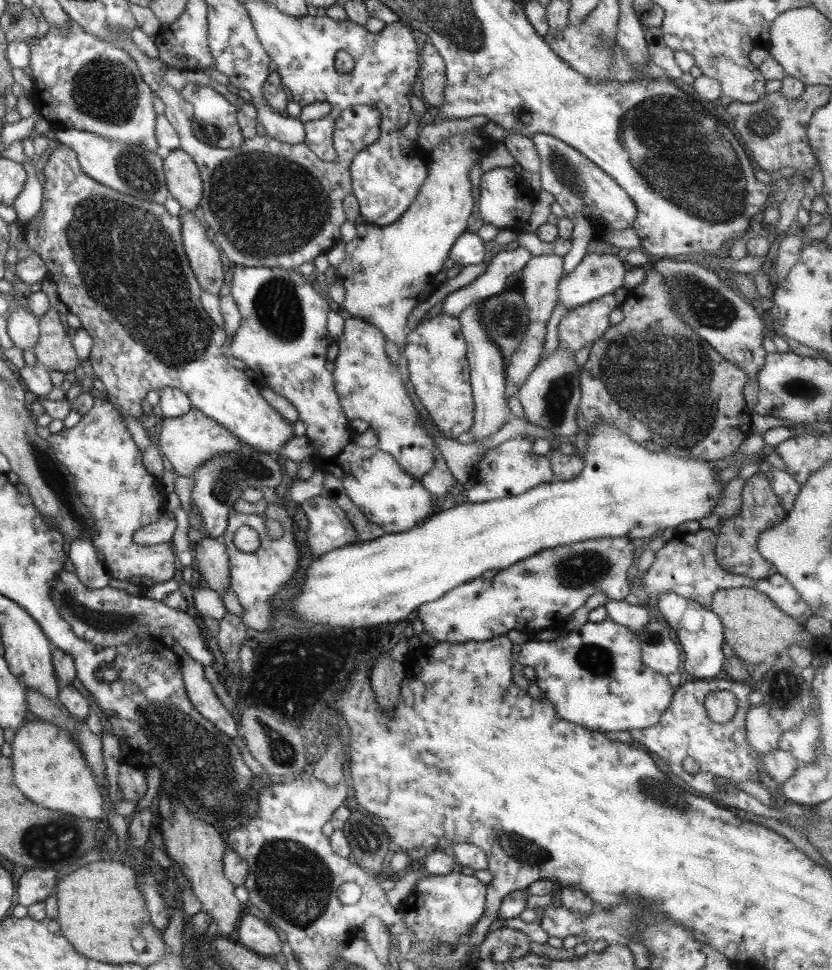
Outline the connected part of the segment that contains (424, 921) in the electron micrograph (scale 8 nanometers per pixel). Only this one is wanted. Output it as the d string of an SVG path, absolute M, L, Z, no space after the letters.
M458 870L448 876L432 875L422 878L412 889L414 892L408 894L397 910L404 917L406 927L414 933L418 948L434 949L442 942L448 942L447 946L454 946L454 942L458 942L460 936L468 934L486 911L487 885Z

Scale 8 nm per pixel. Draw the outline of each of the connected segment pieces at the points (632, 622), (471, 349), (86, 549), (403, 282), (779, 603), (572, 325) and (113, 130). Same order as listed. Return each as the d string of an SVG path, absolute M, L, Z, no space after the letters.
M608 601L604 606L610 620L628 628L632 633L644 631L651 618L651 608L646 603L632 606L625 601Z
M480 303L468 305L468 309L462 311L457 318L468 344L467 360L470 367L470 382L474 398L474 424L470 428L474 435L473 441L484 441L488 435L498 431L513 416L504 396L504 391L506 391L505 360L500 353L500 347L490 339L482 321L480 321L480 318L482 318L479 310Z
M76 537L71 542L69 559L75 565L75 574L89 590L102 589L109 586L110 575L103 561L98 559L98 553L93 542Z
M480 128L451 134L444 143L427 152L428 175L413 203L394 224L380 227L364 222L356 226L356 237L346 244L346 258L336 273L346 289L342 308L348 310L352 317L368 321L398 345L401 359L397 367L402 374L402 383L416 410L438 432L441 431L409 379L408 361L404 354L406 326L414 308L426 302L442 283L436 279L436 274L445 267L456 240L468 226L468 218L474 210L472 187L475 172L492 149L486 132Z
M776 573L763 579L755 579L755 589L762 592L775 606L796 621L808 621L812 610L802 601L798 593L786 577Z
M610 294L568 310L558 325L558 347L578 352L594 344L611 327L608 318L618 307L614 294Z
M74 20L62 30L50 25L44 36L29 42L29 47L33 82L30 100L52 128L91 132L157 152L157 114L152 106L155 93L144 82L137 62L122 47L88 34Z

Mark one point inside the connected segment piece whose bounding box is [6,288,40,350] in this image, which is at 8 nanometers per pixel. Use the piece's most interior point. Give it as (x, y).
(23, 327)

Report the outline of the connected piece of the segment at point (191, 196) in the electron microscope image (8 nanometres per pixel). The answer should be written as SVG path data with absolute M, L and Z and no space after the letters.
M181 149L170 151L169 156L166 156L163 162L165 180L170 195L181 204L183 211L196 211L194 208L198 208L203 198L203 181L196 164L191 160L191 157Z

